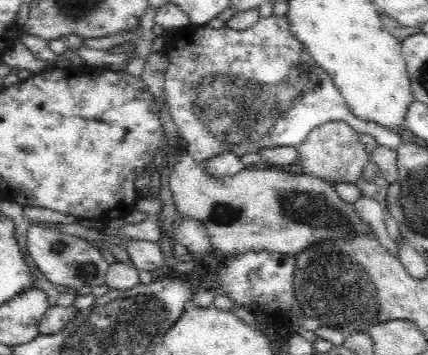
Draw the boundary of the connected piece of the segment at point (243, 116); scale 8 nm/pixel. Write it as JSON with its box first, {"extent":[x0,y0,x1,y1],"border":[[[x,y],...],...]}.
{"extent":[162,17,402,162],"border":[[[261,17],[247,30],[190,25],[173,31],[162,49],[169,66],[165,72],[165,104],[173,123],[177,125],[179,138],[186,142],[185,152],[195,161],[205,162],[212,156],[231,152],[239,158],[263,148],[299,147],[313,128],[342,120],[361,136],[372,139],[378,146],[397,151],[402,146],[395,133],[371,121],[363,121],[351,113],[339,89],[331,77],[311,58],[308,50],[291,34],[286,17]]]}

